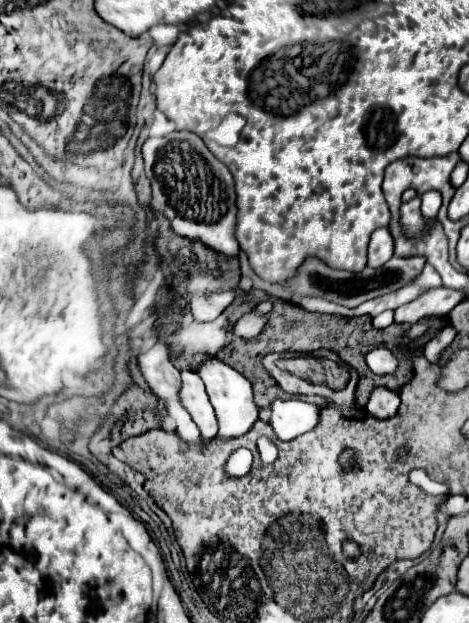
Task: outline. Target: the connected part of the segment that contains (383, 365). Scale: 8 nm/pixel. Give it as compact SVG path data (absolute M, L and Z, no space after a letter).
M375 348L366 355L366 363L378 375L392 374L397 370L399 360L391 350Z

